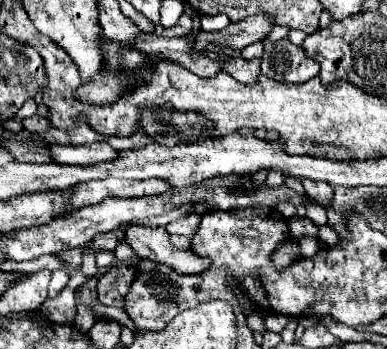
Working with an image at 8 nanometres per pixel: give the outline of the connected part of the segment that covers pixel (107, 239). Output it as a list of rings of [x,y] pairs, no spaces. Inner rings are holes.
[[[123,225],[117,229],[117,231],[109,231],[109,233],[101,233],[101,235],[97,235],[89,245],[95,249],[95,251],[99,251],[99,249],[105,249],[105,251],[113,251],[115,249],[115,245],[117,245],[117,241],[121,241],[123,239]]]

